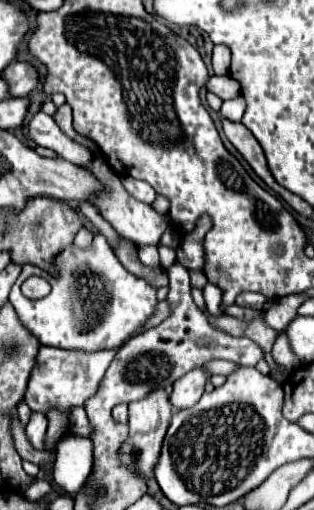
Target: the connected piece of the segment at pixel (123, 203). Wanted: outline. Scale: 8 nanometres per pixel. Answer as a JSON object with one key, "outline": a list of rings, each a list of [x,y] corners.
{"outline":[[[94,157],[90,171],[108,187],[108,193],[102,193],[102,195],[98,195],[98,197],[94,199],[94,207],[96,207],[96,209],[102,213],[102,217],[116,229],[116,233],[122,235],[122,237],[126,237],[126,239],[130,239],[130,241],[134,241],[138,247],[144,247],[144,245],[154,245],[154,247],[158,247],[158,245],[160,245],[160,237],[162,237],[162,233],[164,233],[164,229],[166,229],[166,223],[164,223],[162,215],[156,213],[150,205],[140,203],[140,201],[136,201],[134,197],[130,197],[130,195],[124,191],[122,183],[120,183],[120,177],[110,169],[110,165],[108,165],[108,161],[106,161],[104,157]]]}

